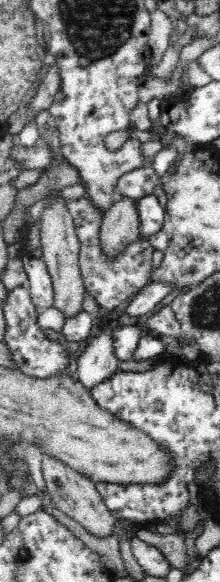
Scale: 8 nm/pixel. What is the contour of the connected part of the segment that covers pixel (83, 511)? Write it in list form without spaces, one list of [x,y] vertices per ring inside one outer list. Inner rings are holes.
[[[44,456],[42,458],[42,475],[45,481],[45,491],[49,508],[56,508],[74,518],[88,533],[94,537],[110,537],[114,533],[117,518],[106,507],[99,491],[96,489],[95,482],[81,473],[74,471],[71,467],[64,465],[61,461]]]

